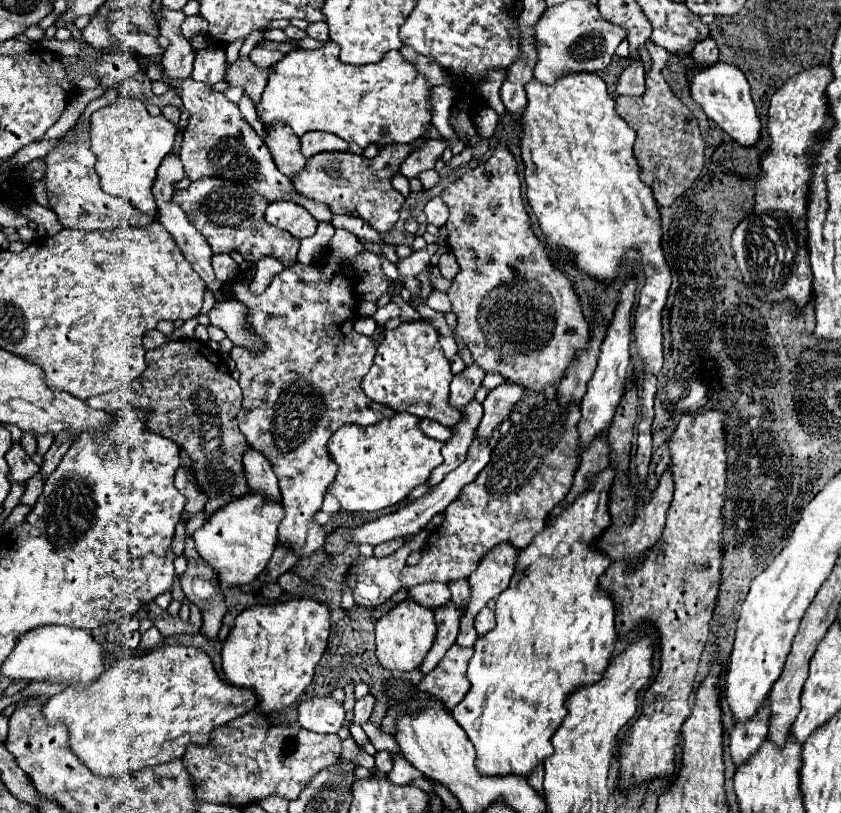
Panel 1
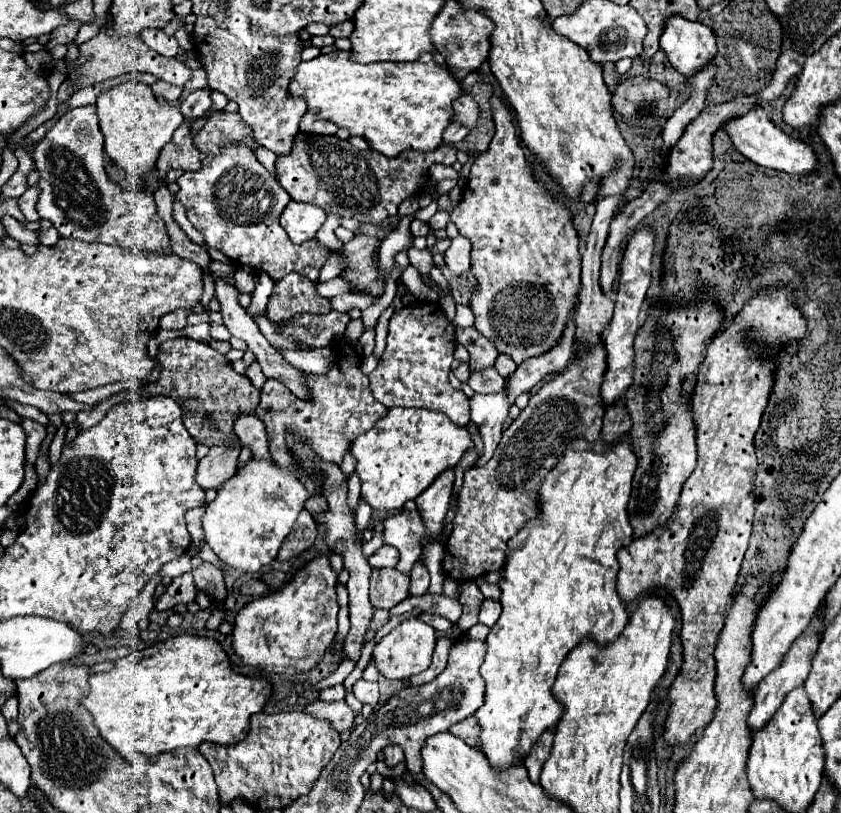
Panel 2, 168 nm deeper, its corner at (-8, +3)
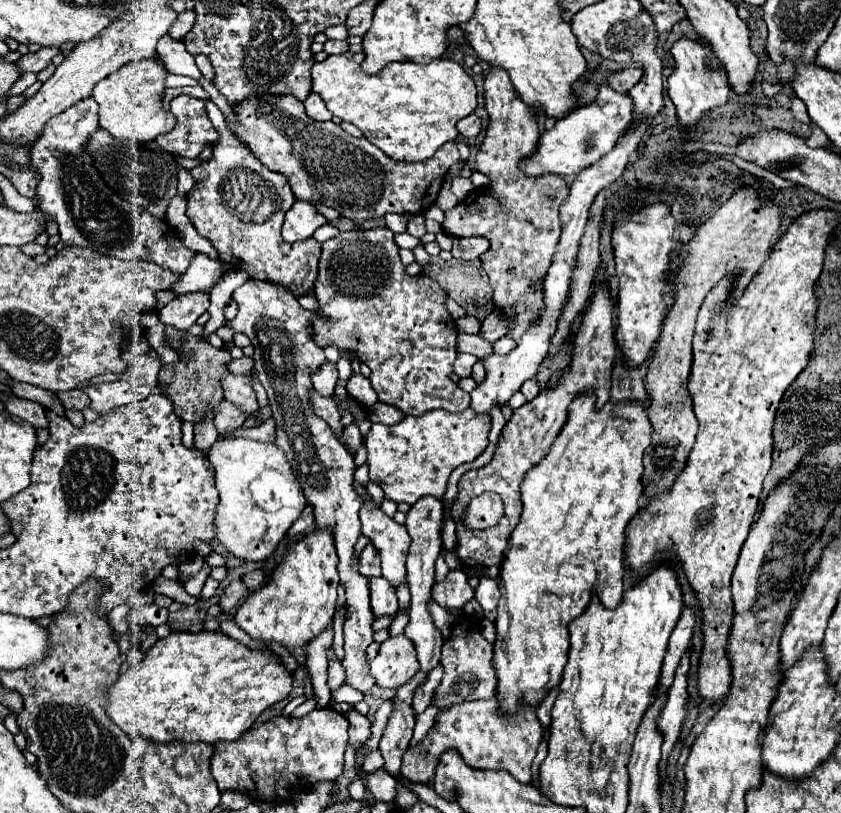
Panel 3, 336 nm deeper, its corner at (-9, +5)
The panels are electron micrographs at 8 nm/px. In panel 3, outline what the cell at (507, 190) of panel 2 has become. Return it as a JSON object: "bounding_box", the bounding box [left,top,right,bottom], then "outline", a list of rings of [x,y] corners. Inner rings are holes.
{"bounding_box":[444,71,570,343],"outline":[[[490,71],[484,79],[484,109],[488,111],[490,123],[486,129],[486,139],[480,145],[476,153],[476,169],[484,173],[490,179],[490,185],[484,189],[474,189],[464,201],[460,201],[454,209],[446,211],[444,219],[444,231],[452,237],[486,237],[490,241],[490,249],[480,255],[484,271],[490,275],[490,287],[492,287],[492,303],[496,311],[504,313],[504,319],[512,323],[514,327],[506,333],[516,343],[520,337],[538,323],[542,311],[544,311],[544,277],[548,267],[552,265],[556,245],[560,241],[562,223],[560,223],[560,207],[566,201],[570,187],[560,175],[540,175],[540,177],[528,177],[520,165],[530,159],[538,149],[538,127],[534,113],[530,107],[524,107],[524,103],[514,95],[514,87],[510,87],[510,77],[504,71]]]}

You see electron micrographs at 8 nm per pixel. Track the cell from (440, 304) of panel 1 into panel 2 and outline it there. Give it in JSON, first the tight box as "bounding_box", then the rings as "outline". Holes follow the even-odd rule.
{"bounding_box":[453,305,475,327],"outline":[[[457,305],[457,315],[453,321],[457,327],[473,327],[475,325],[475,315],[471,311],[471,307],[467,305]]]}

